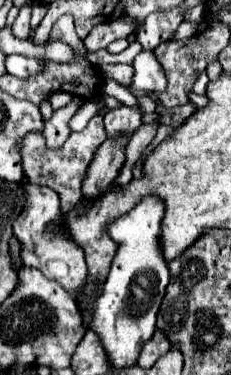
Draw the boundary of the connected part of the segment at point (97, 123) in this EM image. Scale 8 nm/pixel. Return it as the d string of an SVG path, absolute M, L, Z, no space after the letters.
M97 114L89 120L87 128L81 132L71 132L71 136L67 138L67 142L59 148L59 150L51 150L45 144L45 136L43 132L37 134L27 134L21 142L21 162L23 162L23 174L29 182L35 184L45 184L49 188L53 188L59 194L61 200L61 212L67 214L75 208L75 204L81 200L81 182L85 178L87 166L93 160L99 144L107 138L105 134L105 126L103 126L103 116Z

